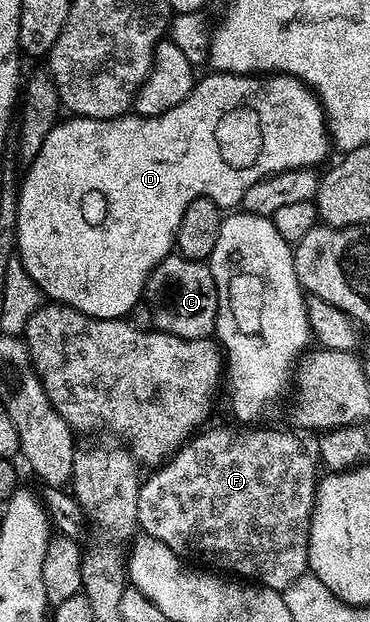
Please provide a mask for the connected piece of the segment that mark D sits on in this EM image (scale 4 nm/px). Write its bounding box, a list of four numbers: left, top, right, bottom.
[16,72,330,318]

